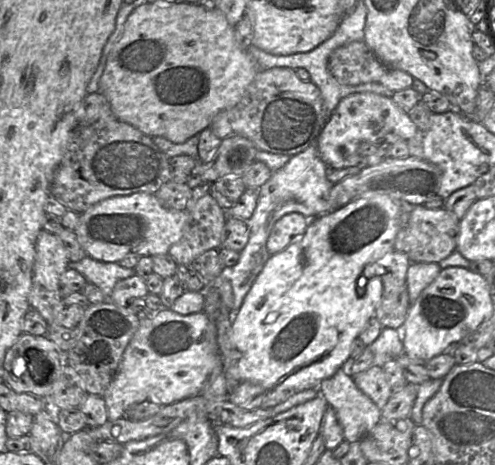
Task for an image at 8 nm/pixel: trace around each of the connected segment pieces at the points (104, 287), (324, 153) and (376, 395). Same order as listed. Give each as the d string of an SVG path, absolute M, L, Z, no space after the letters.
M88 255L78 262L71 262L69 268L80 272L89 283L96 285L110 299L115 284L136 274L135 268L122 267L118 262L99 261Z
M370 92L355 93L344 97L337 105L317 138L317 149L326 165L339 165L357 154L360 143L389 146L397 141L405 142L409 154L423 158L422 133L409 115L400 109L392 98Z
M373 364L369 369L352 378L358 389L369 396L380 410L386 405L392 394L392 389L382 367Z

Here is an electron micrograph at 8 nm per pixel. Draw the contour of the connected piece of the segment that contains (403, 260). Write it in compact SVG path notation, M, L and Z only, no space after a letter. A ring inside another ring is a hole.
M393 250L372 264L376 267L376 275L380 276L383 283L383 295L396 295L406 288L407 270L410 260L404 252Z

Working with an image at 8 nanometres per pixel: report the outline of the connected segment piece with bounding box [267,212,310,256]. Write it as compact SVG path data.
M292 212L275 222L267 240L267 250L271 256L278 254L299 240L306 232L310 219Z

